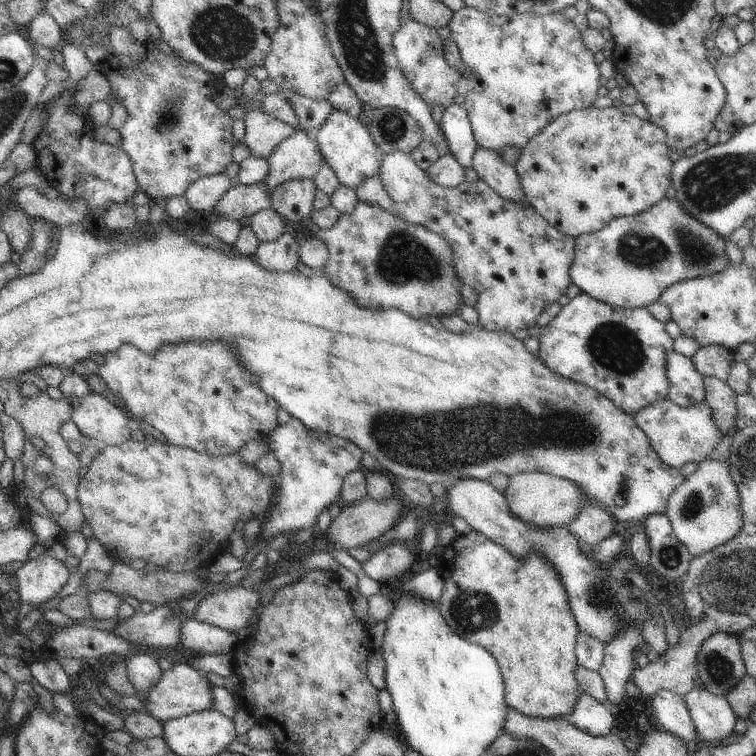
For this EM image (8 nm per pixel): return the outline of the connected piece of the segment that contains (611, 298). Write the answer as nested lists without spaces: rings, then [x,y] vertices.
[[[662,198],[650,210],[634,216],[624,216],[612,220],[596,233],[582,234],[576,237],[574,262],[570,266],[570,278],[581,292],[592,296],[598,302],[604,302],[614,308],[634,310],[648,307],[658,301],[660,294],[682,280],[704,278],[716,274],[728,266],[726,256],[726,238],[712,232],[688,214],[676,198]]]

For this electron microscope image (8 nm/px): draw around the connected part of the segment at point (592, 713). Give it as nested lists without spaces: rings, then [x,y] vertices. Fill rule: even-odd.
[[[581,694],[574,712],[567,719],[576,724],[582,732],[592,736],[606,736],[612,732],[614,718],[608,705],[598,702],[590,694]]]

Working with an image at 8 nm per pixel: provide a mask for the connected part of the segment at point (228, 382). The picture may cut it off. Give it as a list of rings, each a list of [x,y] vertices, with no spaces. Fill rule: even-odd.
[[[180,342],[180,344],[176,344],[176,346],[162,346],[162,348],[158,350],[158,354],[148,356],[148,354],[140,352],[136,346],[122,344],[120,350],[116,350],[116,354],[110,352],[110,354],[104,356],[106,362],[104,362],[102,366],[99,366],[100,370],[98,370],[98,375],[106,382],[106,388],[108,388],[110,392],[113,392],[116,396],[120,396],[120,398],[126,402],[126,408],[128,408],[127,414],[130,418],[150,424],[150,426],[154,427],[165,436],[169,444],[190,448],[200,453],[206,452],[207,454],[212,454],[212,456],[228,456],[228,454],[236,454],[236,452],[239,452],[248,442],[264,442],[277,428],[277,412],[279,408],[278,402],[276,402],[274,398],[268,398],[268,396],[262,392],[262,388],[258,386],[258,378],[254,378],[254,374],[248,374],[248,372],[240,366],[240,362],[238,362],[238,358],[236,358],[236,352],[232,352],[232,350],[234,350],[234,348],[230,348],[230,344],[226,344],[226,342]]]

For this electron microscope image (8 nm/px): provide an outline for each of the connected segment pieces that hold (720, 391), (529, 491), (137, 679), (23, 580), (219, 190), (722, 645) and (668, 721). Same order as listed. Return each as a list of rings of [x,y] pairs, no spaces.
[[[703,378],[705,385],[705,403],[709,405],[714,420],[714,426],[722,432],[722,436],[728,432],[737,433],[736,420],[738,420],[737,393],[718,378]]]
[[[520,472],[510,477],[508,488],[505,490],[506,500],[510,514],[516,518],[536,524],[540,528],[554,528],[554,526],[569,526],[580,512],[580,506],[584,500],[588,500],[588,494],[570,480],[554,477],[552,474],[542,472]]]
[[[131,654],[126,660],[126,674],[132,682],[135,694],[140,698],[146,696],[160,681],[163,671],[158,666],[158,658],[150,654]]]
[[[37,549],[23,564],[14,566],[11,573],[22,604],[35,607],[56,598],[71,574],[66,564],[46,549]]]
[[[212,174],[200,178],[184,192],[184,198],[188,200],[190,209],[198,212],[209,212],[220,202],[220,198],[228,193],[233,186],[231,178],[227,174]]]
[[[712,634],[700,646],[696,670],[702,680],[702,689],[727,697],[747,675],[742,661],[741,642],[732,634]]]
[[[658,690],[658,694],[652,698],[652,708],[663,731],[674,734],[686,743],[699,740],[686,702],[680,696],[670,690]]]

